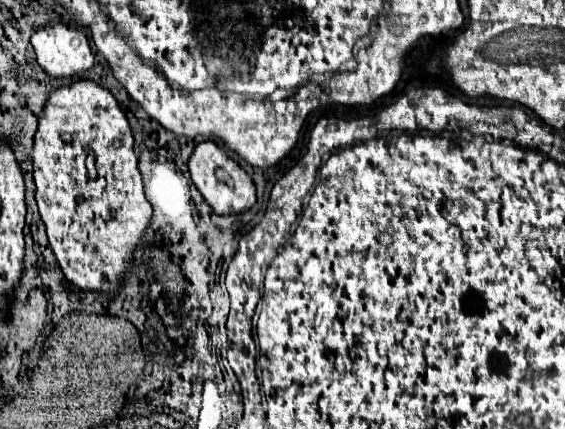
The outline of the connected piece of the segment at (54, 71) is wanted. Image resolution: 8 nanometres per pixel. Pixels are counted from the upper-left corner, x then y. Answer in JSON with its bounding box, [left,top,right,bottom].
[32,23,94,77]

